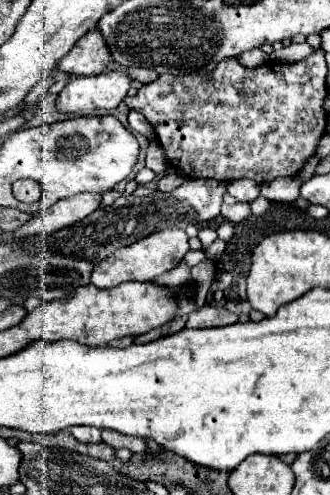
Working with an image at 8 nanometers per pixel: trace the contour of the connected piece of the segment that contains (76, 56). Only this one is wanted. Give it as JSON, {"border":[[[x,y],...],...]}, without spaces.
{"border":[[[98,29],[88,31],[76,41],[72,51],[60,61],[58,69],[70,75],[98,75],[112,61],[110,49]]]}

